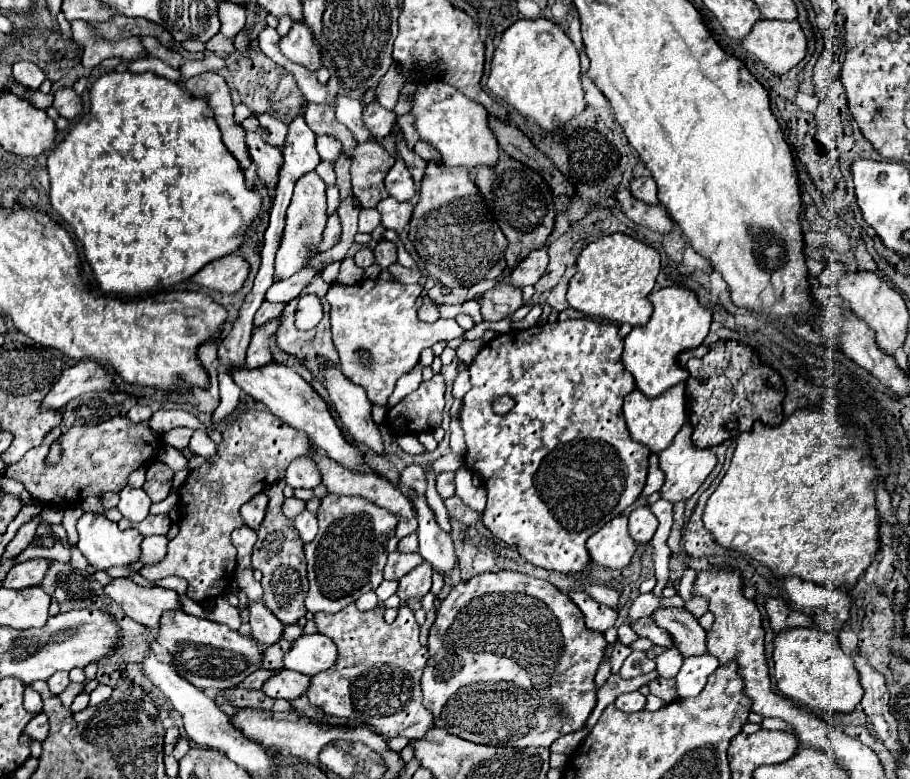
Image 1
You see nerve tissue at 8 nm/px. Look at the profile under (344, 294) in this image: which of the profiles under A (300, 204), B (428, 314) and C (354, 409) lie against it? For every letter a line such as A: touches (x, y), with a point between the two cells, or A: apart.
A: apart
B: touches (424, 321)
C: touches (356, 384)

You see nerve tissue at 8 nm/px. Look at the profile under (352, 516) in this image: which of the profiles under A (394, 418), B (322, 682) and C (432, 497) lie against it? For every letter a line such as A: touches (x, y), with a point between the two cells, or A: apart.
A: apart
B: touches (335, 612)
C: apart

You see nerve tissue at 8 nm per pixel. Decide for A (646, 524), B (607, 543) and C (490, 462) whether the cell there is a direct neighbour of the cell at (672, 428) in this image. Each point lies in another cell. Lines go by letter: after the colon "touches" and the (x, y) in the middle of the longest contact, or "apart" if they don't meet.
A: apart
B: apart
C: touches (627, 424)

